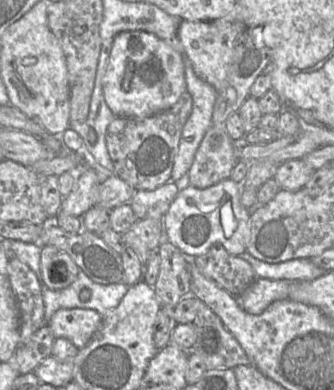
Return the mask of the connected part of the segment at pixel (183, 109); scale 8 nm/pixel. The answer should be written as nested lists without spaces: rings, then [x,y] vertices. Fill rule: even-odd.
[[[185,91],[171,108],[148,118],[115,117],[105,141],[116,175],[137,191],[152,191],[171,181],[182,129],[191,110],[192,97]]]

